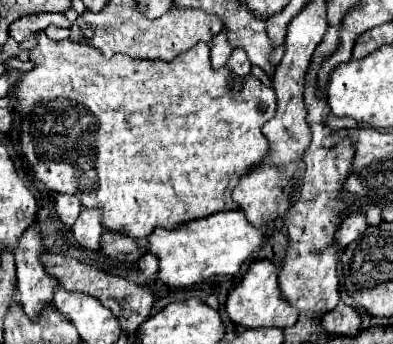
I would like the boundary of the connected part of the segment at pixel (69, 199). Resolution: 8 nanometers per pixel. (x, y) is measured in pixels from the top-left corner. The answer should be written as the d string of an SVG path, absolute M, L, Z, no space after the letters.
M68 193L56 195L56 211L58 211L60 221L64 225L72 227L80 215L80 209L82 209L82 205L80 205L80 199L76 195L68 195Z

